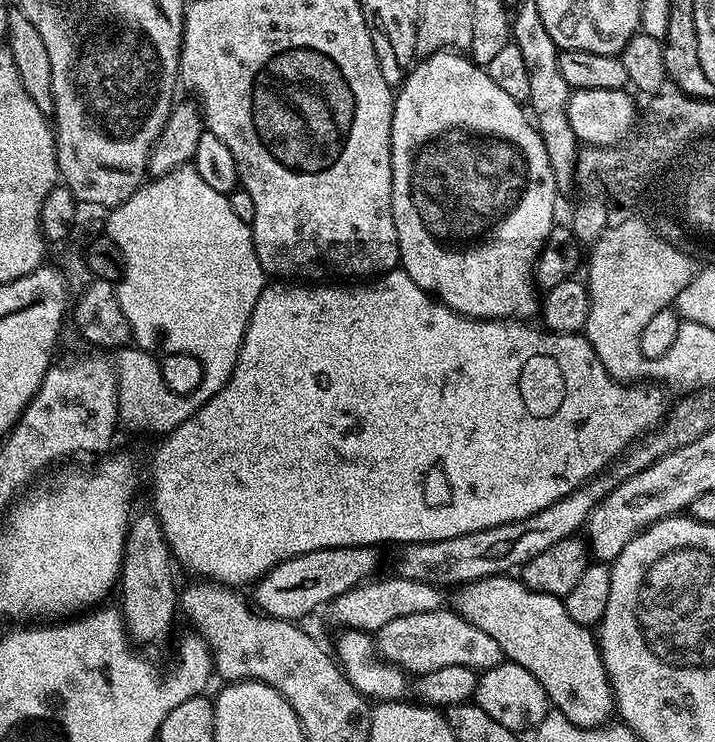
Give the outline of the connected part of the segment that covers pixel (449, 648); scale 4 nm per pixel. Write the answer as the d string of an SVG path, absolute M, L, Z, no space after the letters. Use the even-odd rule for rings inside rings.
M441 610L430 614L406 614L406 618L394 618L394 622L386 622L386 626L382 626L375 632L374 643L377 653L383 659L397 664L398 667L410 674L442 670L442 666L470 666L483 670L498 666L505 659L498 642L494 642L494 638L490 638L490 634L478 630L478 626L474 626L466 618L462 618L455 610Z

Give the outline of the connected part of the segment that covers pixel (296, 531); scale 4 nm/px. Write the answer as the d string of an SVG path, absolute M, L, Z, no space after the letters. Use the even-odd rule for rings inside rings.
M402 270L385 272L384 275L375 277L371 282L356 282L353 288L320 288L324 286L305 286L300 282L268 282L265 283L262 294L250 314L250 322L246 326L244 341L238 354L238 362L234 366L232 376L201 406L189 420L184 420L172 432L160 440L161 444L152 452L152 504L151 511L155 512L160 519L160 525L164 531L164 537L171 550L175 563L184 568L189 568L196 578L214 580L218 584L229 586L251 585L253 582L265 576L274 566L286 562L295 556L301 556L314 550L323 548L353 548L354 546L385 546L384 544L425 544L426 542L442 542L442 538L458 538L458 534L474 534L478 530L490 530L490 526L518 522L522 518L530 518L538 514L540 510L546 510L554 502L566 498L574 490L578 490L583 484L593 480L600 475L605 468L616 463L629 447L637 440L656 431L664 423L665 416L670 411L670 403L664 397L665 389L656 382L628 382L621 383L613 378L602 366L598 354L590 346L588 337L583 334L570 332L550 332L543 327L531 328L531 323L521 322L516 318L507 320L474 320L470 316L464 316L455 312L453 308L447 308L441 304L435 296L430 296L426 290L418 287Z

